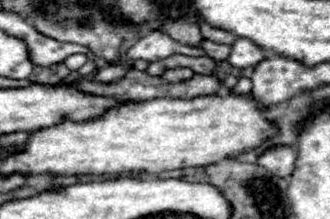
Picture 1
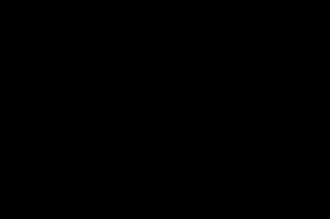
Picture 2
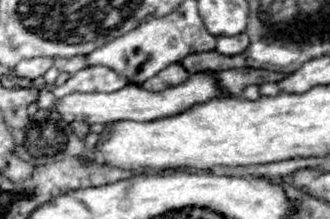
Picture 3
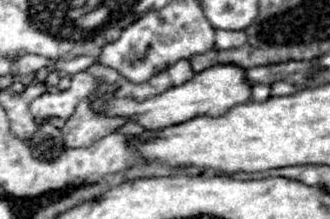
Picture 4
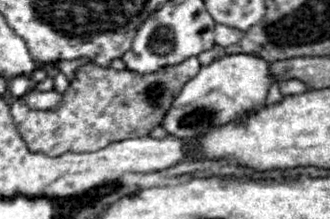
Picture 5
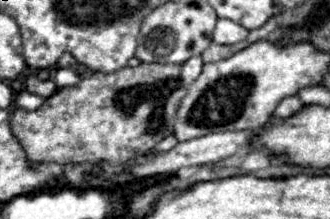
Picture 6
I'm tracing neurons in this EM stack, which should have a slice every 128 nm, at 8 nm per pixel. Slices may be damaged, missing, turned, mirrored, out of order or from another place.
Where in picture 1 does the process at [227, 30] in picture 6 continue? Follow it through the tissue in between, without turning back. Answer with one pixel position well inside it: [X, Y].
[245, 54]

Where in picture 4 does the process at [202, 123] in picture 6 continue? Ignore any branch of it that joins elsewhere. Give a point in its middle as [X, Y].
[212, 94]

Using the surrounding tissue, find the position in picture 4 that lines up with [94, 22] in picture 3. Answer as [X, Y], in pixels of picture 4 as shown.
[91, 22]

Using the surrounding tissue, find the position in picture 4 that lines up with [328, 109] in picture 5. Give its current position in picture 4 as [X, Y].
[329, 112]

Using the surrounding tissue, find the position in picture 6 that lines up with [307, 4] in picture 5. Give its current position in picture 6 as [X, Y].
[308, 1]

